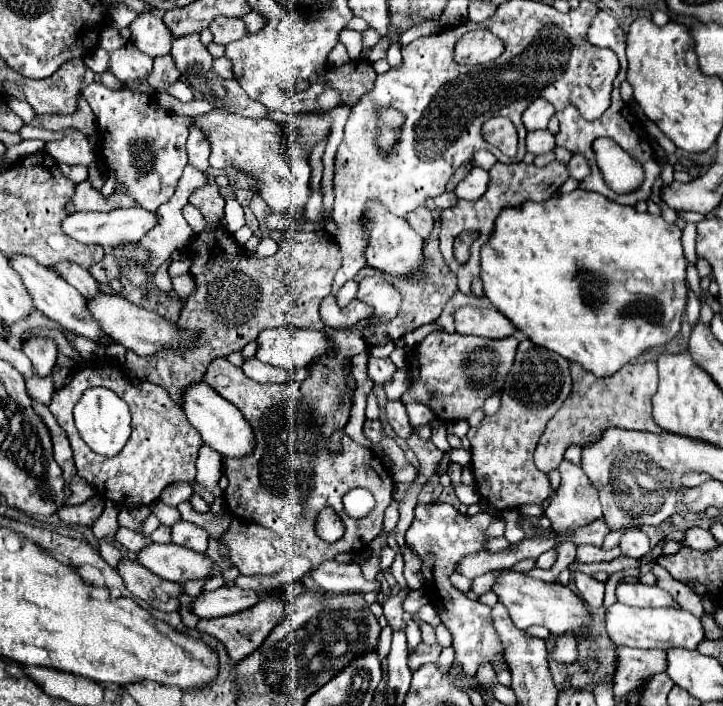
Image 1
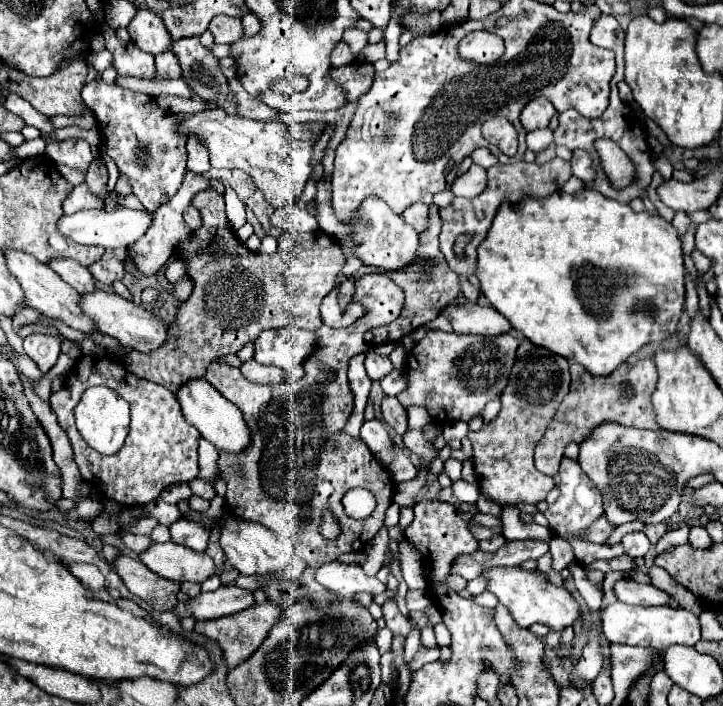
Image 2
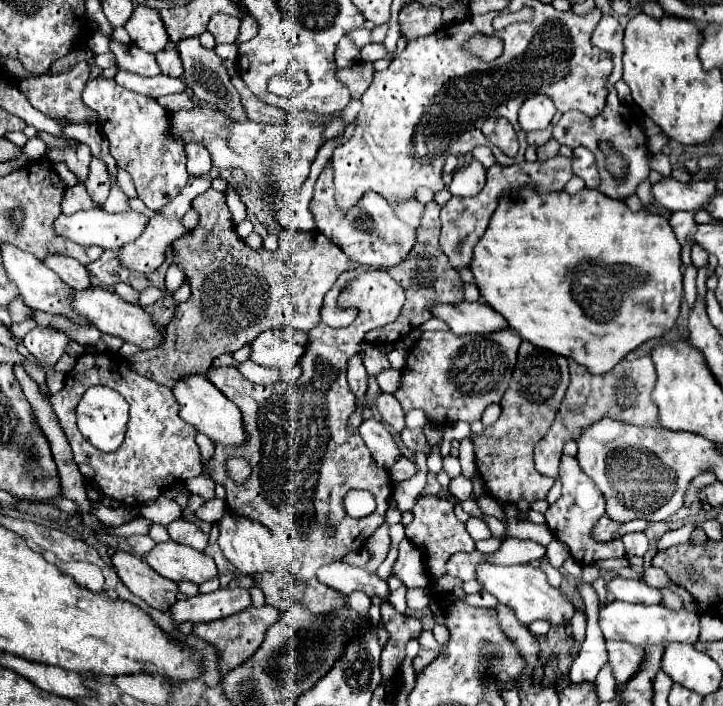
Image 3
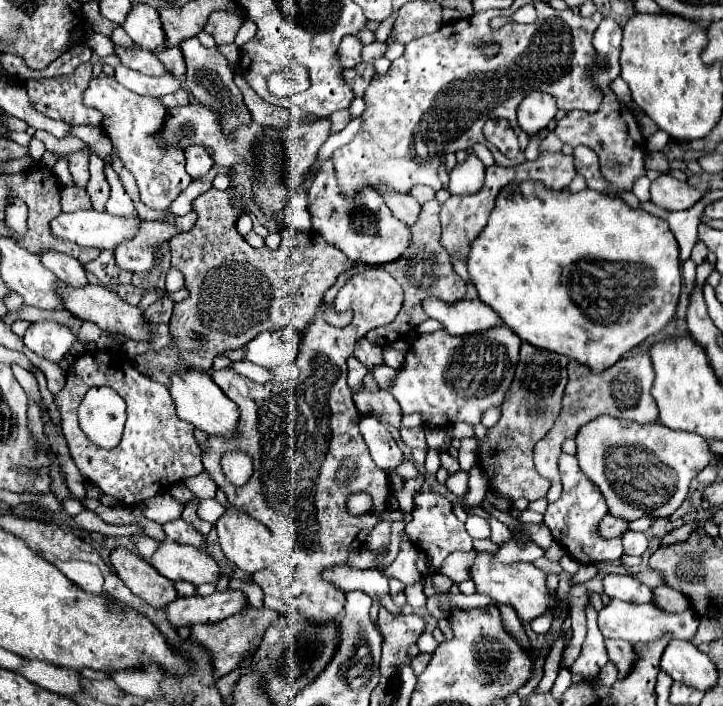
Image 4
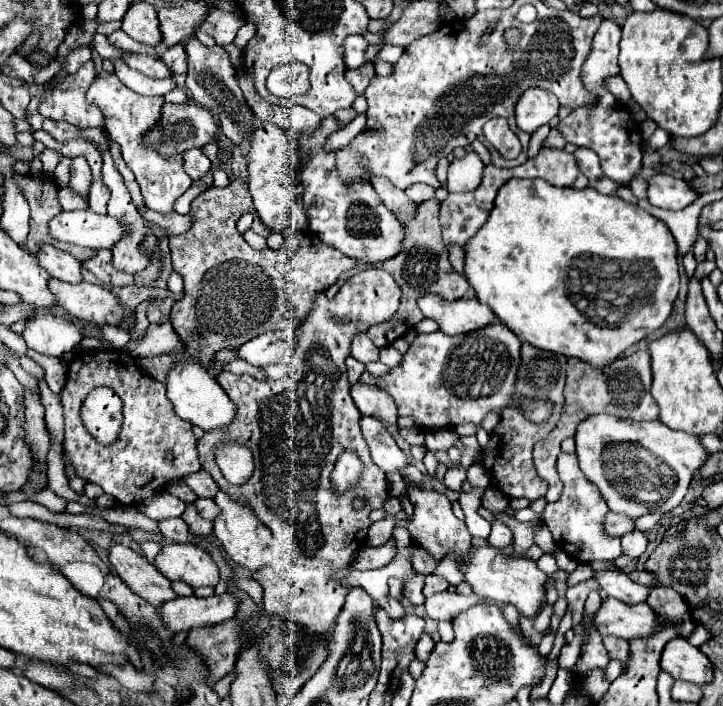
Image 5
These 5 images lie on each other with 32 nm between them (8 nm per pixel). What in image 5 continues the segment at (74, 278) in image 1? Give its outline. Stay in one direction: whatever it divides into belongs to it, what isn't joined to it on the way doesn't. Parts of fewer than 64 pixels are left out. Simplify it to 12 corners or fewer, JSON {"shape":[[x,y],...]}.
{"shape":[[40,244],[36,258],[54,278],[82,282],[80,264],[52,244]]}

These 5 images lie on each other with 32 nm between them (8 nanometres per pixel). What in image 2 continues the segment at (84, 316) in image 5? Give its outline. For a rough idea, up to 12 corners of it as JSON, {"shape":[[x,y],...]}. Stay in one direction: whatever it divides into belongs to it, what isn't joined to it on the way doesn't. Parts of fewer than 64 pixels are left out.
{"shape":[[106,290],[80,296],[96,328],[140,352],[168,326],[144,306]]}

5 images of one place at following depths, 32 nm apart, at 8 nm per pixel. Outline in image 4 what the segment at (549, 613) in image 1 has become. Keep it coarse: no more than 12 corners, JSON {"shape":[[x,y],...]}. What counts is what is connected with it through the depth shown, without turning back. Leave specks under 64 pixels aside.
{"shape":[[478,550],[470,580],[478,594],[534,620],[558,600],[532,562],[502,564]]}

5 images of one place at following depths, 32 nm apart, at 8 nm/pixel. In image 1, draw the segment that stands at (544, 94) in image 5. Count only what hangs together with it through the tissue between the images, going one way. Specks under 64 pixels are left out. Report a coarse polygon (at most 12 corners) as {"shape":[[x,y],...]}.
{"shape":[[536,98],[522,114],[526,130],[546,128],[554,106]]}

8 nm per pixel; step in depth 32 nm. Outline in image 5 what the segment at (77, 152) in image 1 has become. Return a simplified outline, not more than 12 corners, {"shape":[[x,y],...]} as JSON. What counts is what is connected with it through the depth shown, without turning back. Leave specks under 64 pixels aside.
{"shape":[[82,156],[74,158],[70,186],[88,200],[92,170]]}

